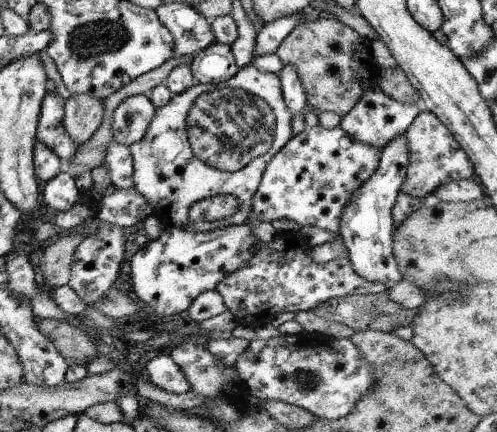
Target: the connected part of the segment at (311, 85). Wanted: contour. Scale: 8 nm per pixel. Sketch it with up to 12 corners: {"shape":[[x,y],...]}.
{"shape":[[337,18],[295,25],[275,52],[310,110],[341,118],[378,86],[371,40]]}

